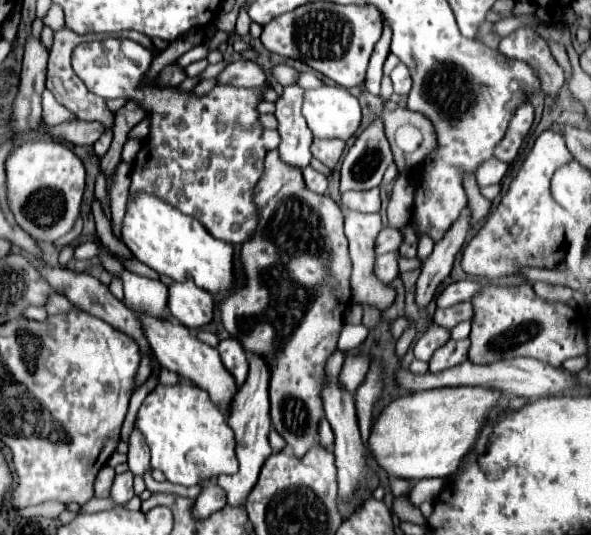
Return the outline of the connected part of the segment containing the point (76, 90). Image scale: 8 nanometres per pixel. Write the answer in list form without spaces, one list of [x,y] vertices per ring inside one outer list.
[[[67,28],[55,32],[55,42],[53,42],[53,48],[51,48],[51,54],[49,54],[49,66],[47,66],[47,90],[51,90],[53,96],[57,98],[57,102],[59,102],[61,106],[65,106],[67,110],[71,110],[79,120],[101,122],[101,124],[105,126],[103,136],[93,144],[93,148],[95,148],[97,154],[105,154],[105,152],[109,150],[109,146],[111,146],[111,140],[113,140],[113,138],[111,138],[111,122],[113,122],[115,116],[107,110],[105,100],[103,100],[103,98],[97,98],[93,92],[89,92],[89,90],[83,86],[81,78],[79,78],[79,76],[73,72],[73,68],[71,68],[71,52],[73,52],[73,48],[75,48],[77,44],[81,44],[81,42],[85,42],[85,40],[89,40],[89,38],[87,38],[87,36],[79,36],[79,34],[75,34],[75,32],[67,30]]]

